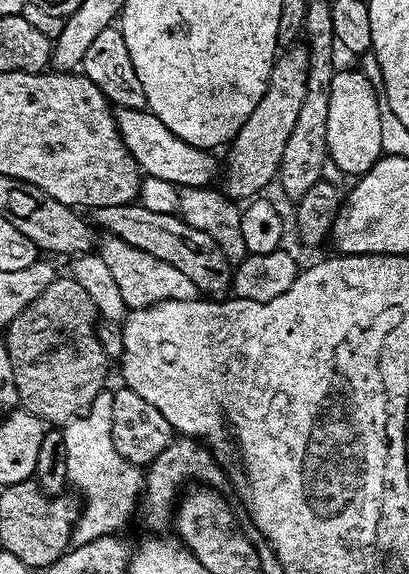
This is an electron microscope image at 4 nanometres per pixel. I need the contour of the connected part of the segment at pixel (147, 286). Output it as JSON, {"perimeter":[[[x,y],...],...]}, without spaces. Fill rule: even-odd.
{"perimeter":[[[105,235],[103,239],[101,244],[99,241],[98,254],[102,262],[106,262],[114,283],[118,285],[125,309],[148,308],[152,304],[160,304],[163,300],[197,299],[198,291],[194,282],[186,278],[177,267],[135,249],[116,236]]]}

